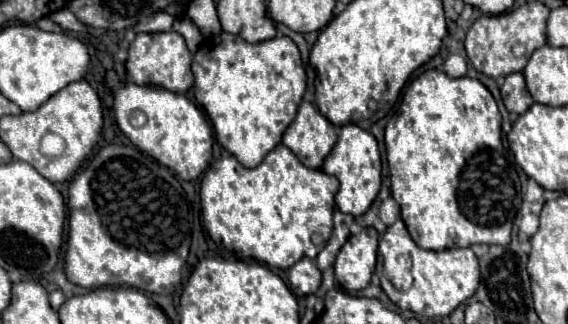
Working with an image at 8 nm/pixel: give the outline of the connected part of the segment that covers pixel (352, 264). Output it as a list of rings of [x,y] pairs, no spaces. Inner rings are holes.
[[[365,227],[341,247],[335,259],[335,275],[345,291],[359,291],[369,285],[377,261],[377,239],[379,233]]]

